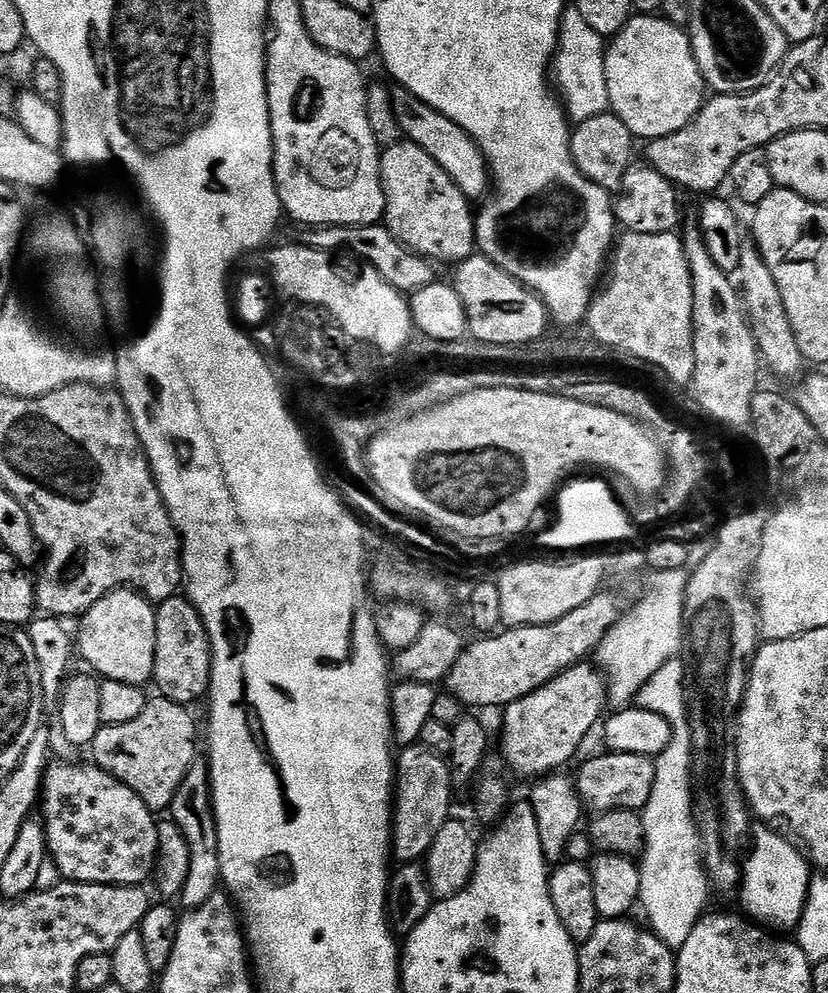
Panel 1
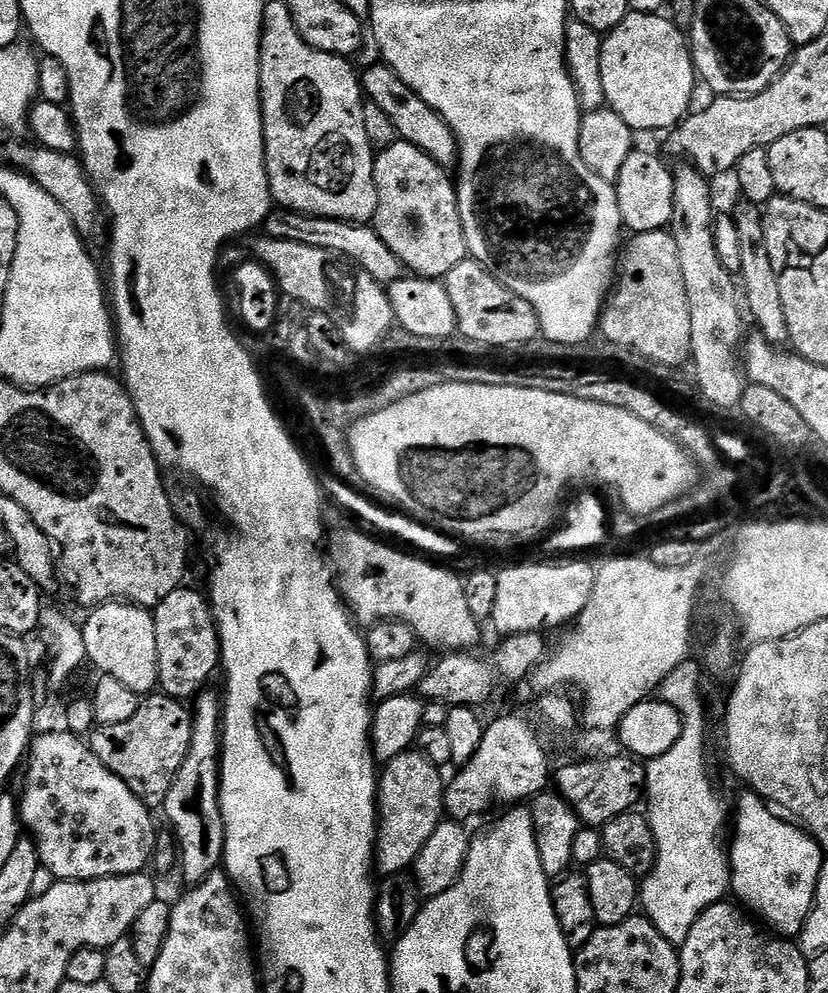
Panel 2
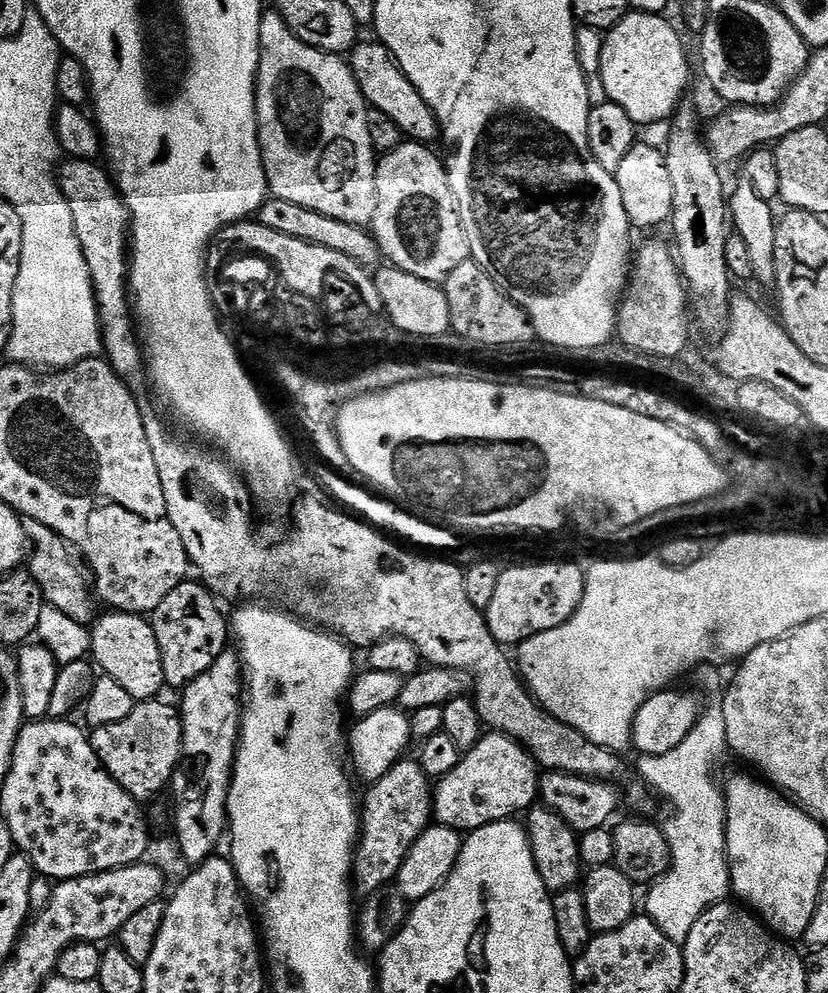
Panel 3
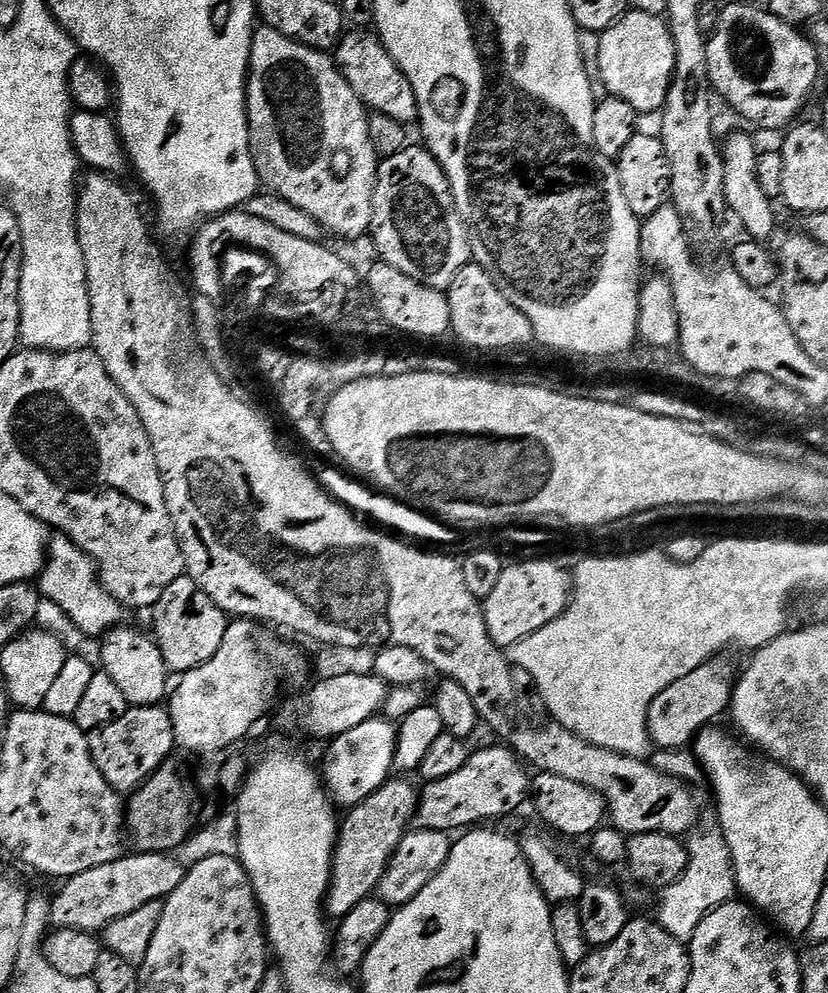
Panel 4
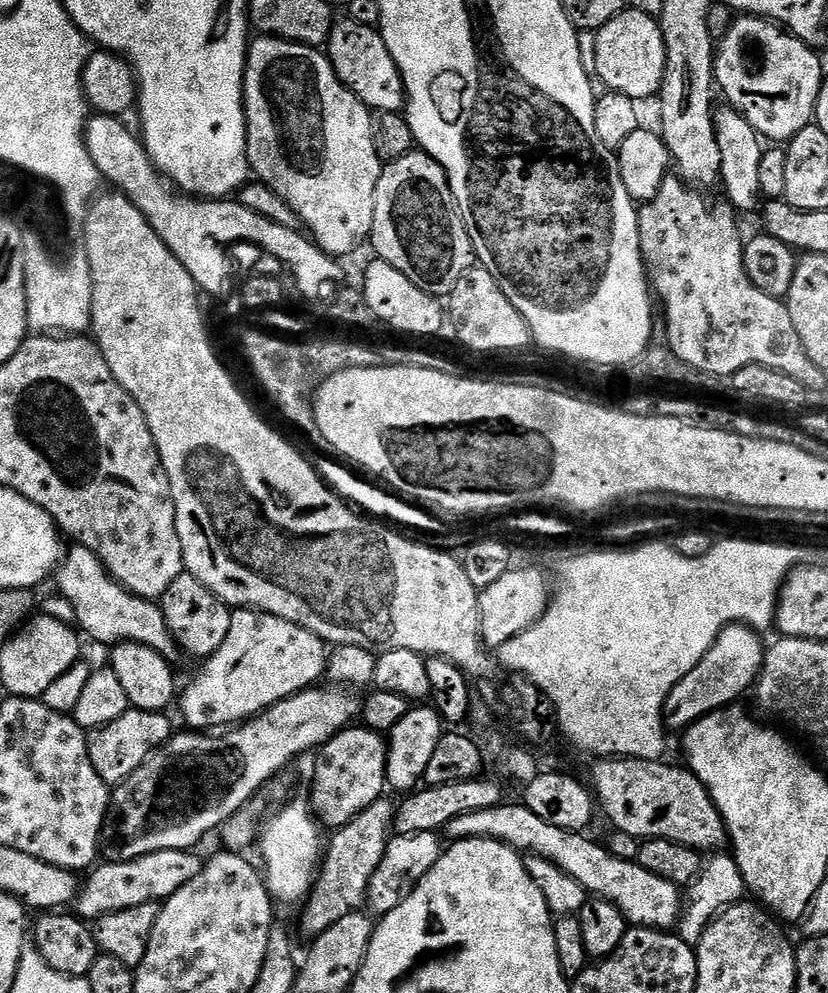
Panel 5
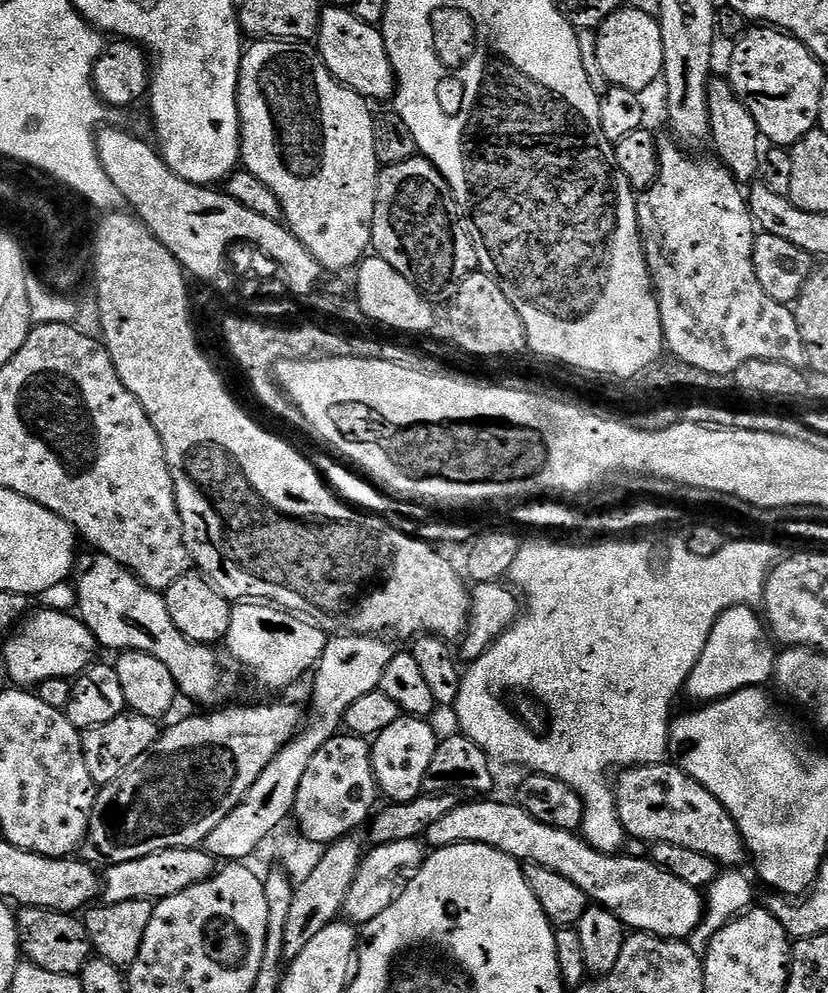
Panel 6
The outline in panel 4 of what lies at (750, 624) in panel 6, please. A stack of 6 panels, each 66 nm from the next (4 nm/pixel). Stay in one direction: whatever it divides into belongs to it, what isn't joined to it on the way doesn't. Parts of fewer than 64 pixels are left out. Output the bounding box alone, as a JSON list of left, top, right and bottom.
[648,658,738,749]

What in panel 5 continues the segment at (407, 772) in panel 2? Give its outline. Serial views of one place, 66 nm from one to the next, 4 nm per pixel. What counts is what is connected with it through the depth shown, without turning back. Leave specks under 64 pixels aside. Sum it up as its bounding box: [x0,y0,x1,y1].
[300,798,397,938]

